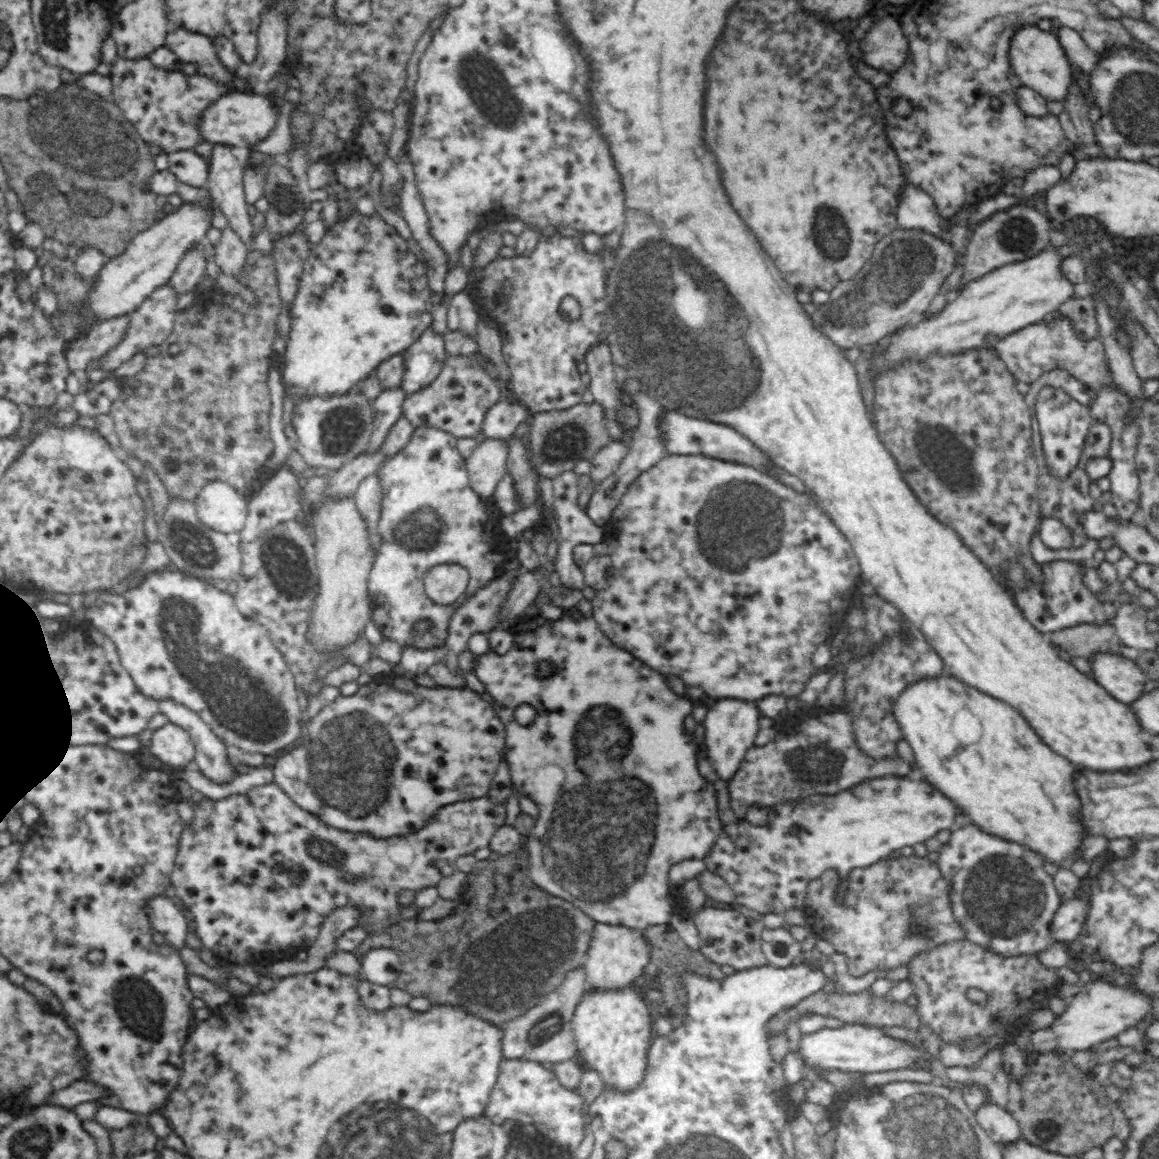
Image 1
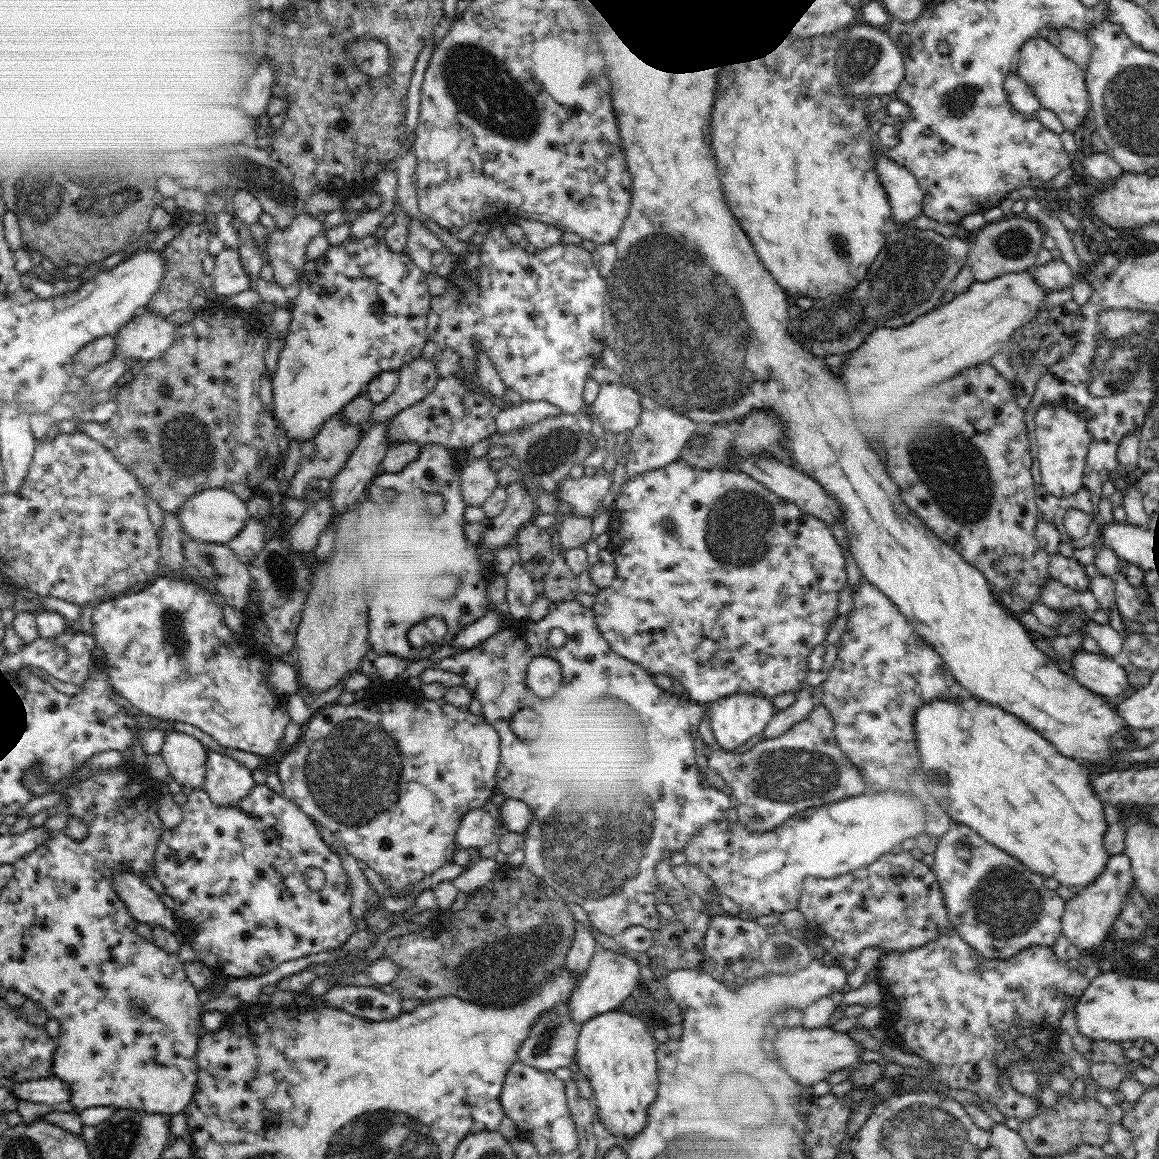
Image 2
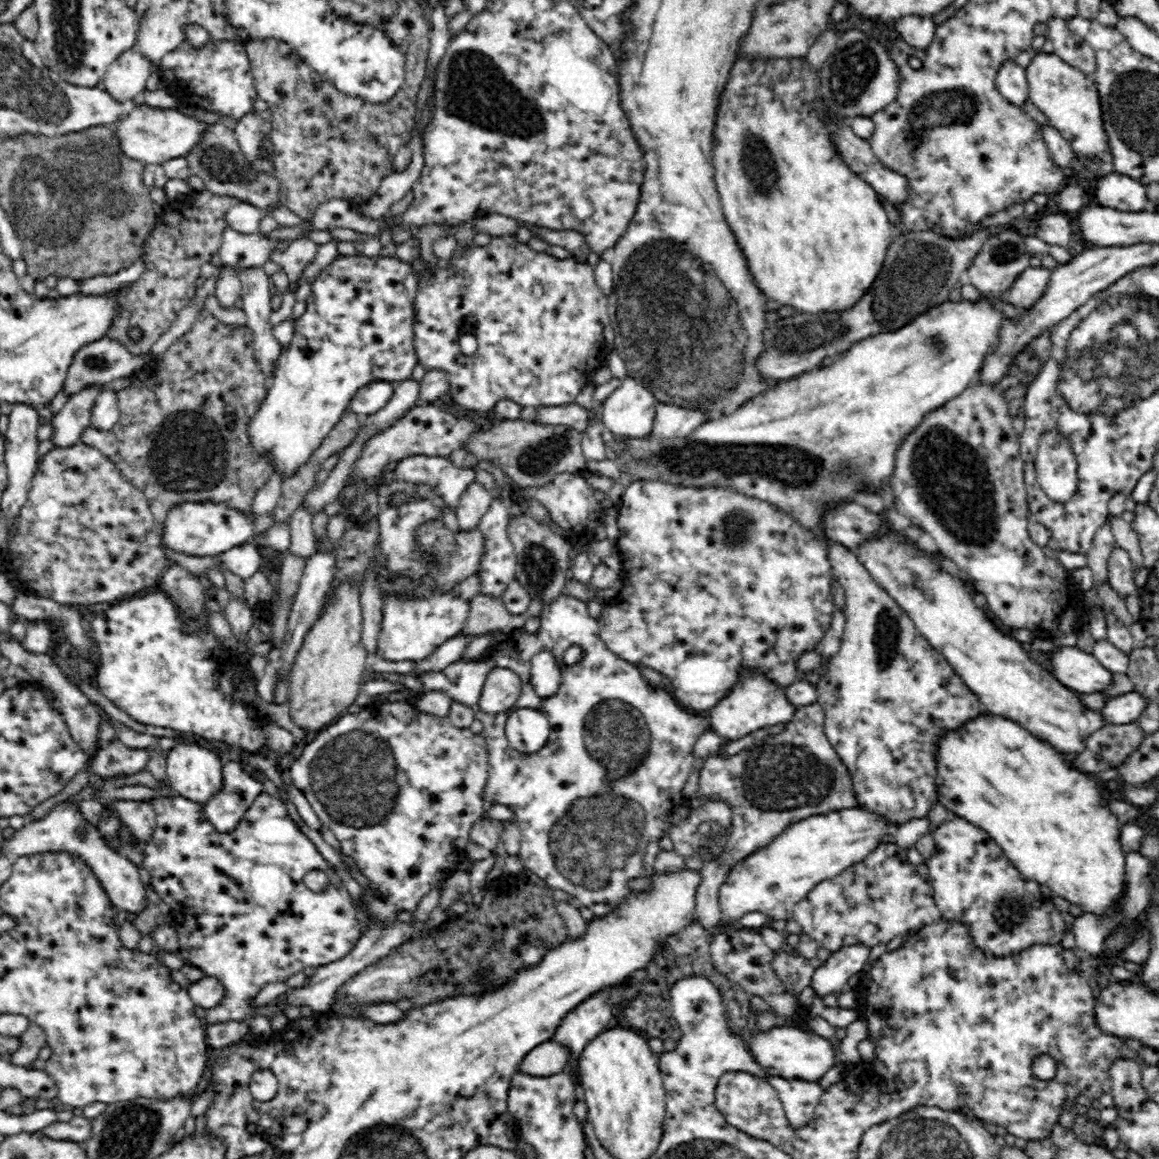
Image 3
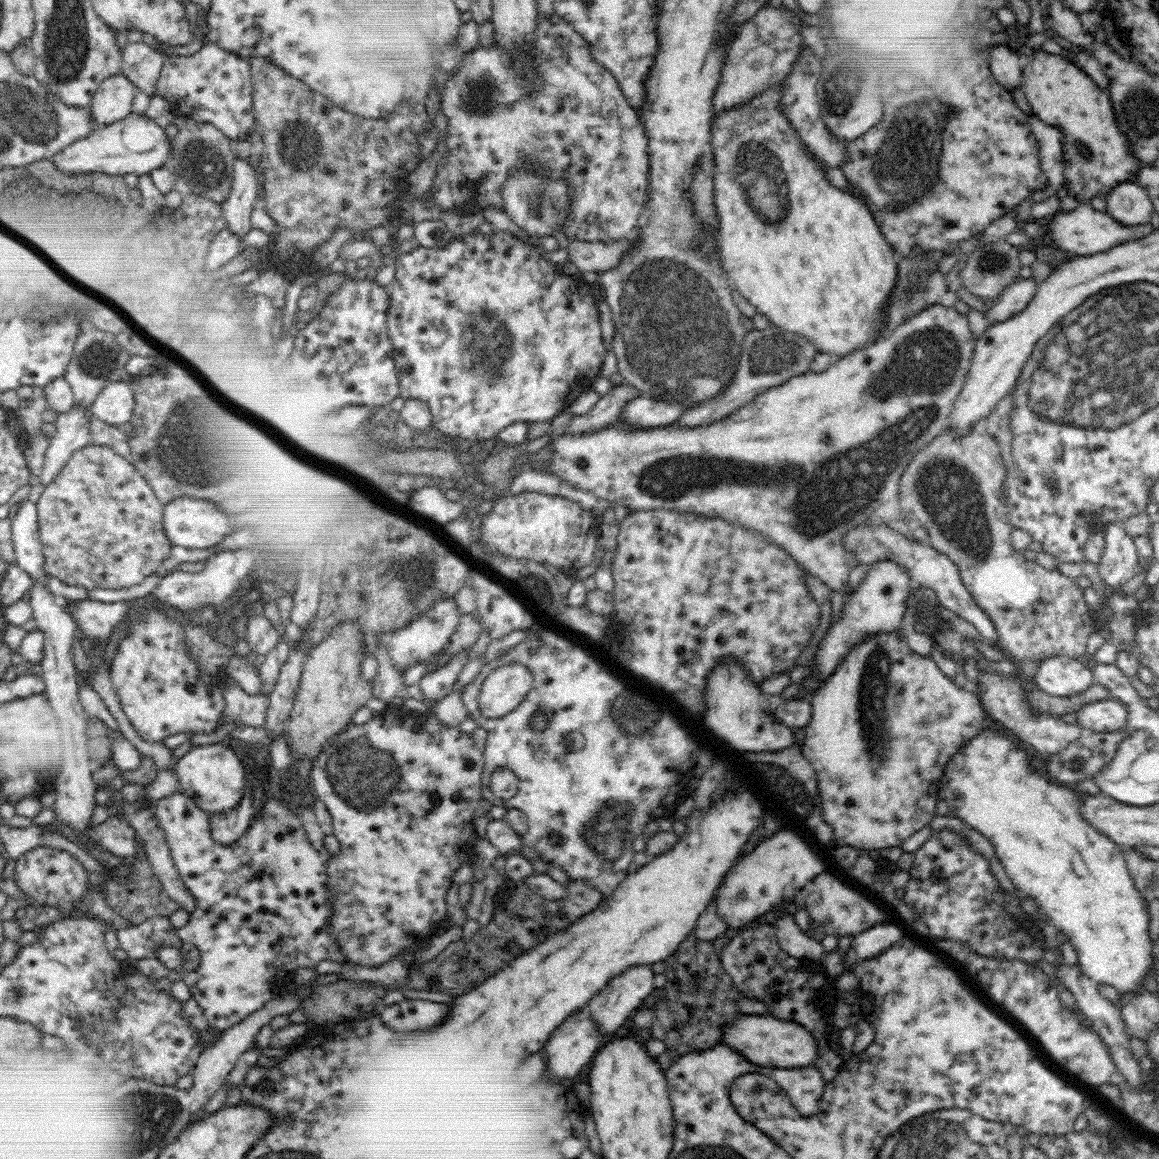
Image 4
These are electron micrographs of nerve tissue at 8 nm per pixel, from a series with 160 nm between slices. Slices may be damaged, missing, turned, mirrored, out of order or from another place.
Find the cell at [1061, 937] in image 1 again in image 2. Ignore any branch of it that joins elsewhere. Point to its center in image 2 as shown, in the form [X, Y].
[1088, 920]

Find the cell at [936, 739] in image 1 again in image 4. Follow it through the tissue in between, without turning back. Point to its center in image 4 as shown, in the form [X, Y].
[1080, 879]

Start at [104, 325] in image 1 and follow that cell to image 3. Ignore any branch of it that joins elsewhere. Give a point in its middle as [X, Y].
[98, 363]

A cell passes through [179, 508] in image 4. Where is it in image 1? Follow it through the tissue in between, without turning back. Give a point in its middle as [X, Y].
[223, 508]

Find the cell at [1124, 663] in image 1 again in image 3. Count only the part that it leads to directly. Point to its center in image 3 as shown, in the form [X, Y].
[1078, 670]

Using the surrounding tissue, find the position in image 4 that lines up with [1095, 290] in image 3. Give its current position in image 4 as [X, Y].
[1093, 292]

